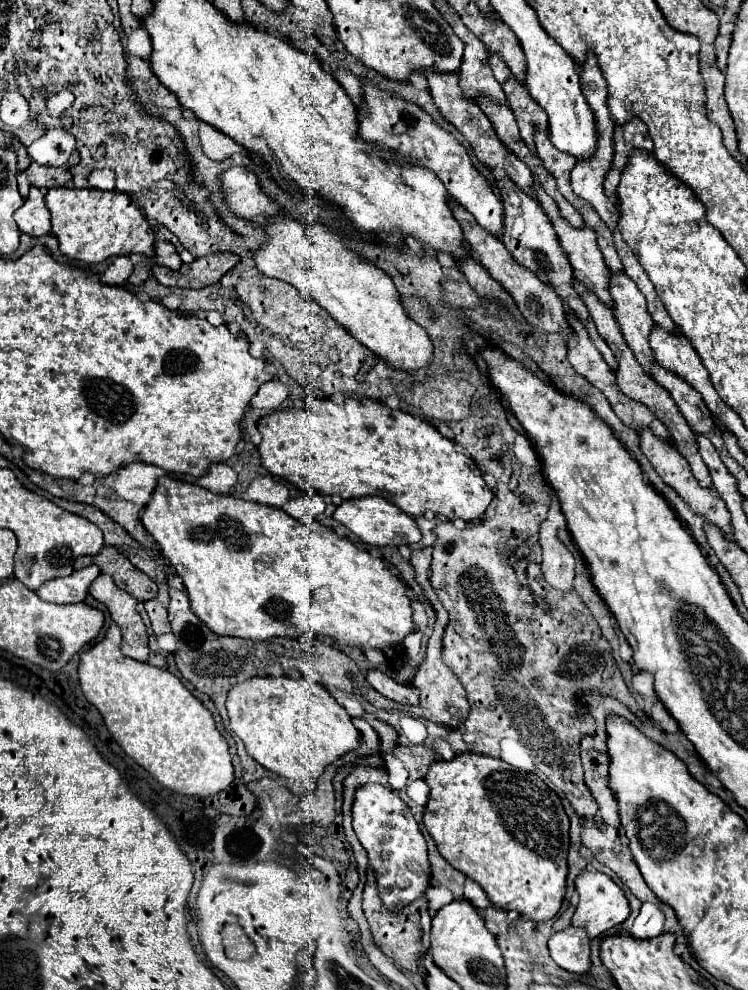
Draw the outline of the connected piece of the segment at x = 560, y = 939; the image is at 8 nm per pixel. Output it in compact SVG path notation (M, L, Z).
M568 926L548 940L552 960L568 972L586 974L590 970L590 938L582 928Z

